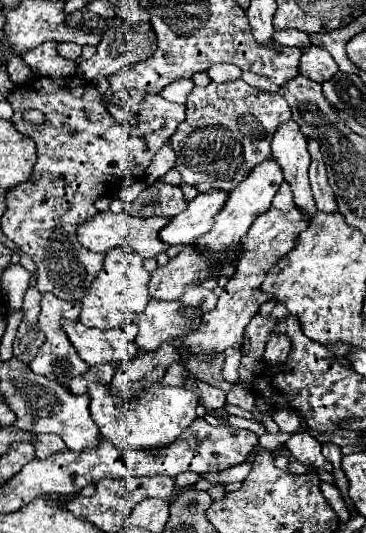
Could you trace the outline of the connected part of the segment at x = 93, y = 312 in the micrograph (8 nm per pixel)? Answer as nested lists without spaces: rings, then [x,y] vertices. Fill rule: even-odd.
[[[122,246],[108,250],[104,256],[104,266],[98,272],[98,278],[94,278],[88,294],[82,298],[82,312],[78,320],[86,326],[100,330],[122,324],[124,320],[132,318],[134,314],[146,308],[146,302],[150,300],[148,282],[150,274],[144,270],[144,260],[140,254],[126,252],[126,248]]]

